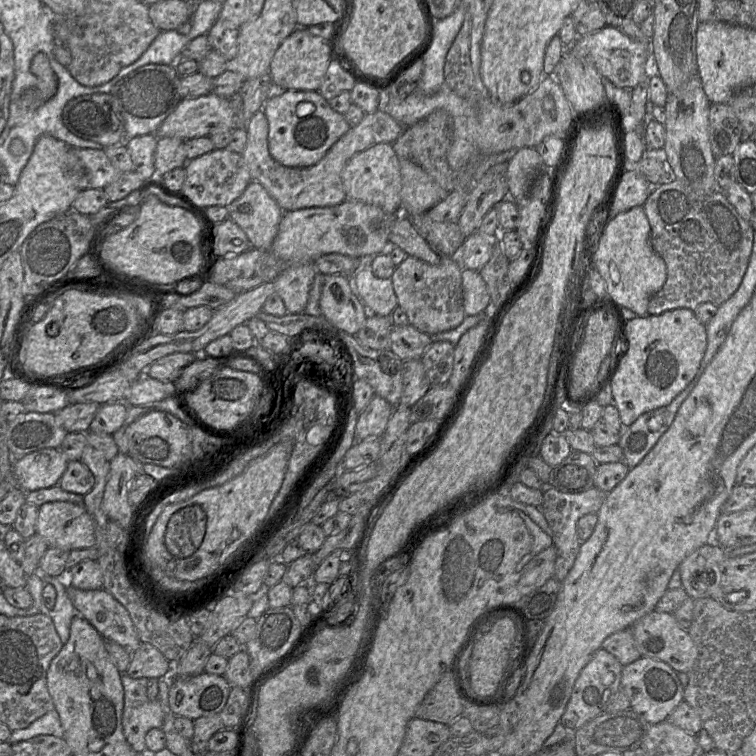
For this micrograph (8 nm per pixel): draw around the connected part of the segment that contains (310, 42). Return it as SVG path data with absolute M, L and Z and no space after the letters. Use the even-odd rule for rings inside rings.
M297 27L282 41L270 62L274 90L318 91L330 61L324 40L309 33L307 28Z

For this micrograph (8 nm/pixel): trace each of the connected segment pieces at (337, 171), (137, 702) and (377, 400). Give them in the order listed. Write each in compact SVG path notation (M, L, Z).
M262 110L257 111L246 125L247 142L242 157L251 180L260 183L283 211L312 207L329 207L342 203L346 194L341 172L356 153L378 143L393 143L403 133L404 127L389 114L376 110L366 113L362 121L341 136L315 165L305 168L286 167L275 161L268 150L269 126Z
M128 675L120 678L123 687L122 732L126 743L135 753L141 753L141 738L152 729L161 729L164 712L156 700L146 701L144 694L148 679L132 679Z
M374 395L368 406L358 416L355 425L356 441L367 437L381 437L393 409L384 398Z

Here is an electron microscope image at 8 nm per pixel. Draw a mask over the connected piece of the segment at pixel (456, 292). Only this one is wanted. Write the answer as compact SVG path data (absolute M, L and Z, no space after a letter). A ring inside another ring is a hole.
M407 256L395 267L391 276L397 304L408 317L408 322L428 335L449 331L465 318L462 294L462 265L457 258L443 258L440 264L430 265L413 256Z

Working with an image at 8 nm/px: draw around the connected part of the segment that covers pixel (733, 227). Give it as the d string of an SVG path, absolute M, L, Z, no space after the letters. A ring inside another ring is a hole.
M677 179L653 189L643 207L651 227L652 247L663 258L667 268L666 281L651 297L647 314L659 315L677 308L693 311L704 302L716 306L724 303L740 286L749 264L755 232L750 221L738 214L725 192L696 194Z

